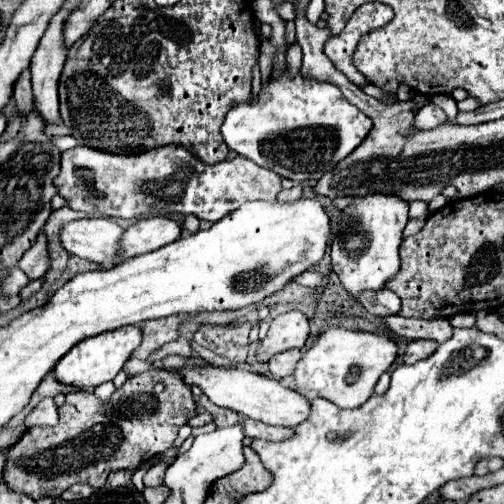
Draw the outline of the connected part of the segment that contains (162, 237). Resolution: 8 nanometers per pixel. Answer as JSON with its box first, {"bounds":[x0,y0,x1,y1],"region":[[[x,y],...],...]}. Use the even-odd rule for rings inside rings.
{"bounds":[119,216,181,258],"region":[[[155,216],[155,218],[137,220],[133,226],[129,226],[123,232],[119,246],[121,246],[123,258],[133,258],[139,254],[159,250],[175,242],[179,236],[181,236],[181,228],[175,220]]]}

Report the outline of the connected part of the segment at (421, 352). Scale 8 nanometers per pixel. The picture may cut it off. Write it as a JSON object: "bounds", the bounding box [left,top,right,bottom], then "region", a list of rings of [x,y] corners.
{"bounds":[403,340,439,364],"region":[[[411,340],[411,342],[407,344],[405,354],[403,354],[403,362],[405,362],[405,364],[415,364],[415,362],[431,356],[431,354],[437,350],[437,346],[439,346],[439,344],[433,342],[433,340]]]}

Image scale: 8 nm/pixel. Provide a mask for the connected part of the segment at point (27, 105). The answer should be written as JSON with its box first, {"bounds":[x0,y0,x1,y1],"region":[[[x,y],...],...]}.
{"bounds":[13,70,33,114],"region":[[[25,70],[19,76],[19,80],[15,80],[13,96],[15,96],[15,102],[17,102],[17,110],[21,110],[23,114],[27,114],[33,108],[33,92],[31,92],[31,74],[29,74],[29,70]]]}

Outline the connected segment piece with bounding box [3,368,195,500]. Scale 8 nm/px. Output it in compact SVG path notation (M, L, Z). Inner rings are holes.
M151 368L139 376L127 378L127 382L115 392L115 398L111 404L103 404L95 398L89 390L77 390L67 394L65 404L59 408L59 424L53 428L31 428L27 430L21 440L5 452L5 468L3 468L3 484L11 492L21 492L27 496L33 496L33 500L41 498L57 498L73 484L85 482L93 488L101 488L107 480L107 476L115 470L135 470L139 464L149 462L157 454L163 454L167 448L173 446L177 432L183 424L189 422L189 418L195 416L195 400L191 394L191 388L181 380L177 372L157 370ZM157 382L165 384L165 390L161 392L161 400L153 392L153 386Z

